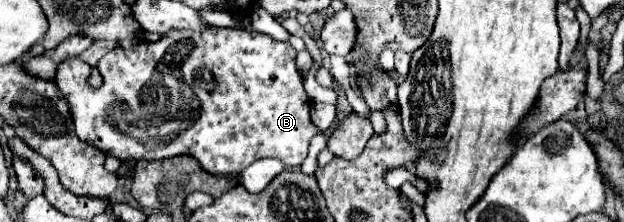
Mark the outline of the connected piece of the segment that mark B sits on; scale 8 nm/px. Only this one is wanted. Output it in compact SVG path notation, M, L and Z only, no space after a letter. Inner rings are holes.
M208 27L208 31L168 31L154 43L124 41L106 53L96 69L102 75L100 87L88 83L92 67L70 57L58 65L54 81L70 105L76 135L128 165L140 159L192 155L212 175L238 175L262 157L278 157L288 167L300 167L308 155L310 139L320 133L310 121L310 99L296 69L294 47L260 31Z

